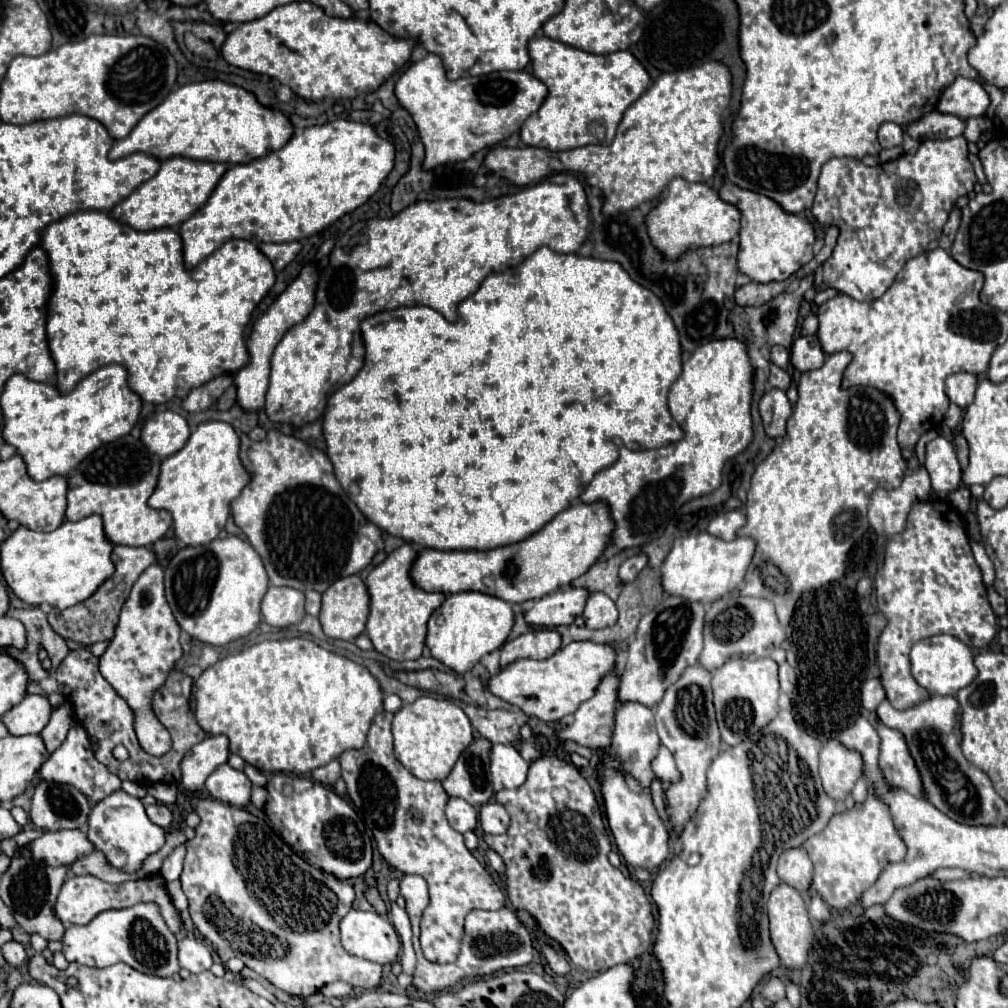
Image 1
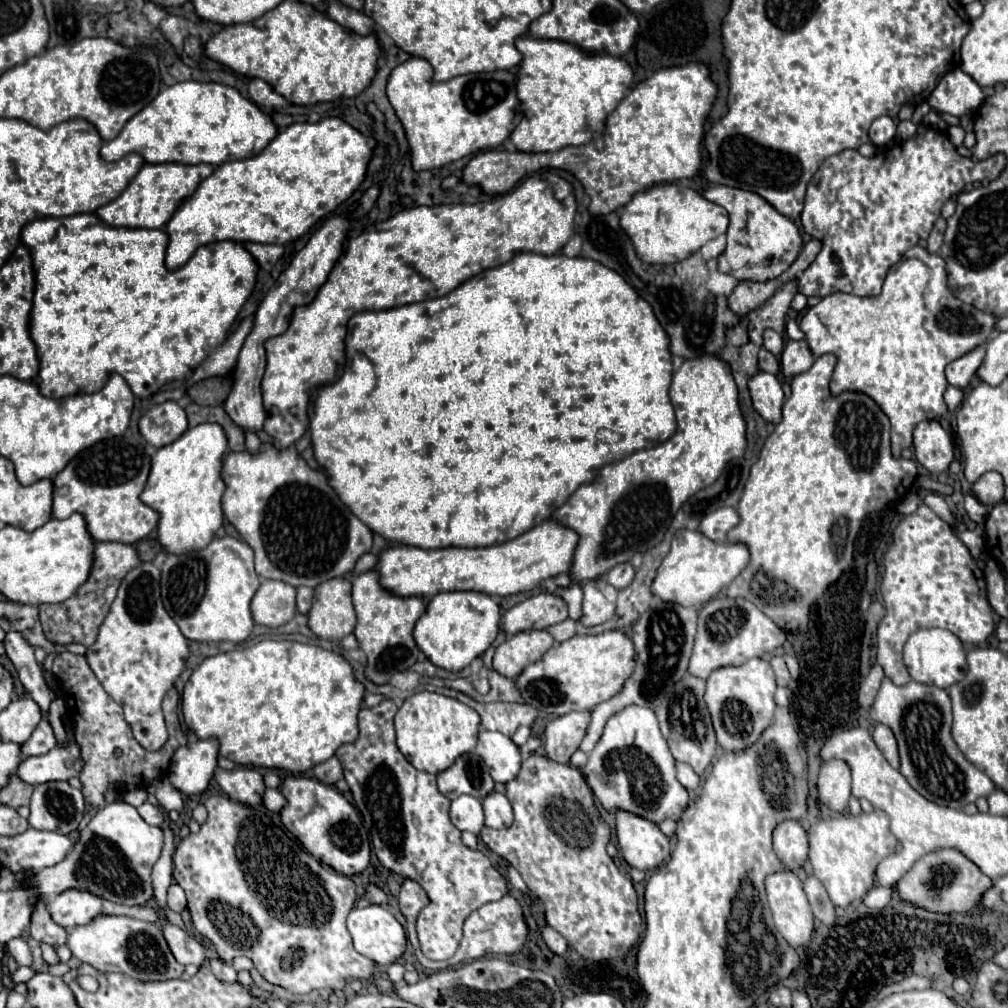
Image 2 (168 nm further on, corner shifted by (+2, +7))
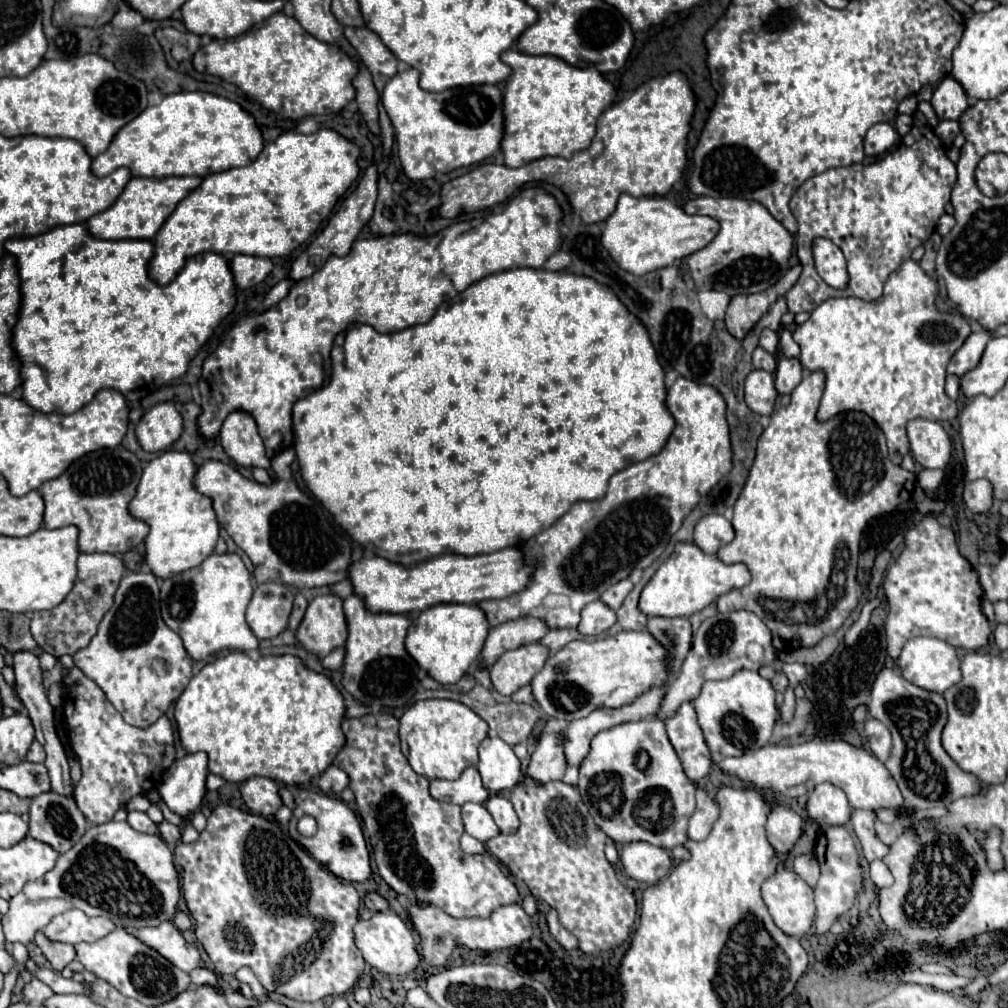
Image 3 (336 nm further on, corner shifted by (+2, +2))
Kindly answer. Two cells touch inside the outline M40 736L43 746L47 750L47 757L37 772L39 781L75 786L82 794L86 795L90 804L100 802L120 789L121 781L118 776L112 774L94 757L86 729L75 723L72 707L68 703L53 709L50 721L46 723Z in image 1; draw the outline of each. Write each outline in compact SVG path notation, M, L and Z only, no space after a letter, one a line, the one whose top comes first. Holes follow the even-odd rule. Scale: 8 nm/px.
M68 703L53 709L50 721L40 732L43 746L47 750L46 756L53 754L60 747L68 735L68 730L73 725L75 725L75 719L73 719L72 707Z
M75 723L71 726L60 747L45 758L45 762L37 772L37 777L39 777L39 781L75 786L86 795L90 804L95 804L120 789L121 781L118 776L112 774L106 769L106 766L96 760L88 738L86 729L82 725Z

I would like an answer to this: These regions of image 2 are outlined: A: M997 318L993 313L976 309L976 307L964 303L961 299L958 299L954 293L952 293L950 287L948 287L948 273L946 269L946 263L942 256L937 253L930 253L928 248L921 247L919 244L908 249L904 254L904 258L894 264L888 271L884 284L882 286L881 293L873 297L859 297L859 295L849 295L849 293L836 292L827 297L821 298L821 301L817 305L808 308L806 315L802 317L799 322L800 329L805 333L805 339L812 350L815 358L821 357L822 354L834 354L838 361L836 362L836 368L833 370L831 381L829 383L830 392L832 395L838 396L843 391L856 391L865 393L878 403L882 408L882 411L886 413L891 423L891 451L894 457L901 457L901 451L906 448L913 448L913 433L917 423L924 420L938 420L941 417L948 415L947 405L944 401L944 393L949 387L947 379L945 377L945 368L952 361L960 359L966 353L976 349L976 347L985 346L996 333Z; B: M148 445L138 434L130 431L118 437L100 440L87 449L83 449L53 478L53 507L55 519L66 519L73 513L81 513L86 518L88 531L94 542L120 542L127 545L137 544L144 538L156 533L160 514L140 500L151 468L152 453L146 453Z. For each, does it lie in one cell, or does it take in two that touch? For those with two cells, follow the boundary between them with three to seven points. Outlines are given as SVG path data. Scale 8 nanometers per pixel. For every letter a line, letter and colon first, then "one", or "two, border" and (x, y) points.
A: one
B: one

